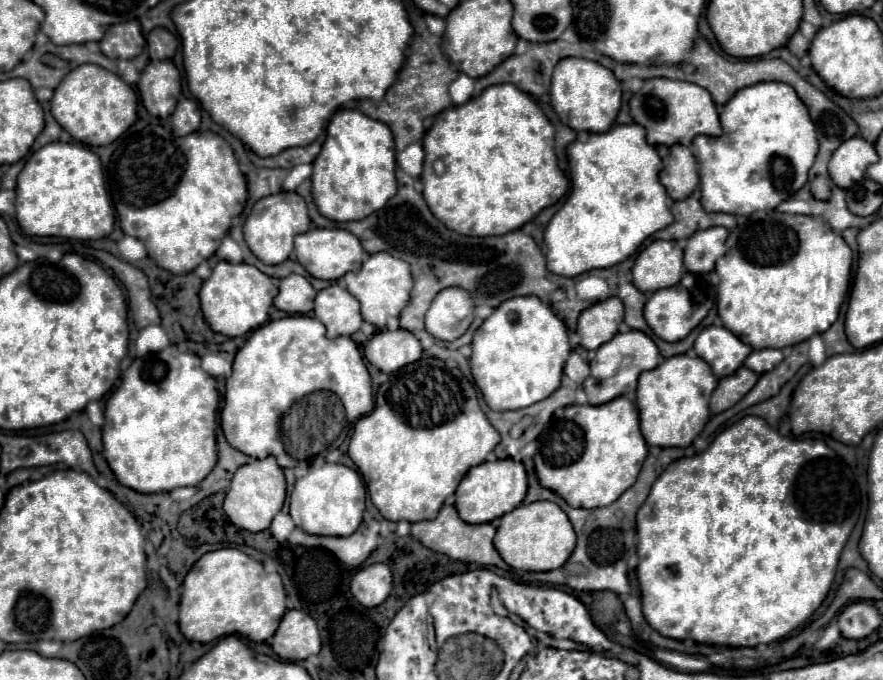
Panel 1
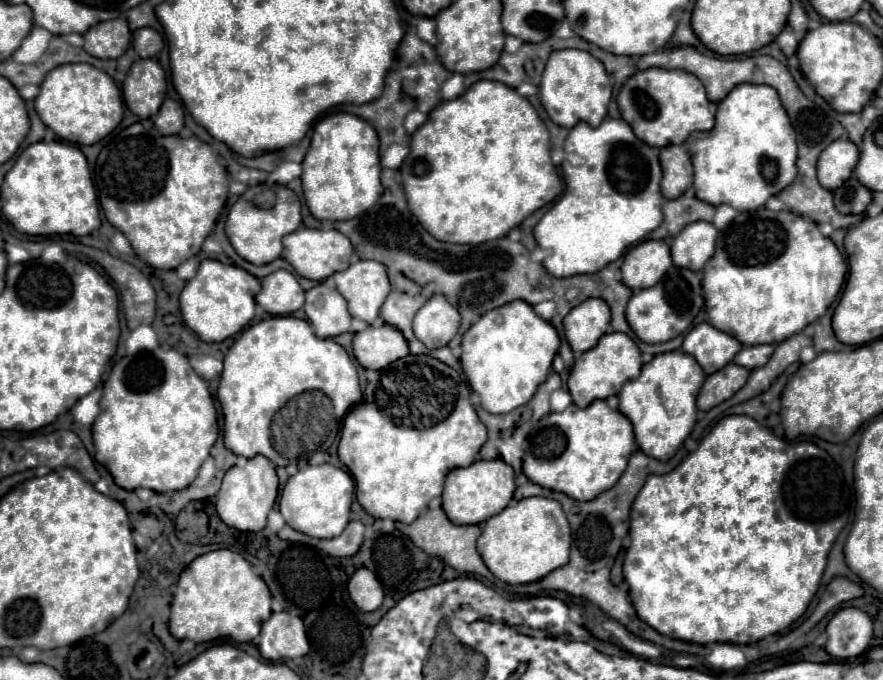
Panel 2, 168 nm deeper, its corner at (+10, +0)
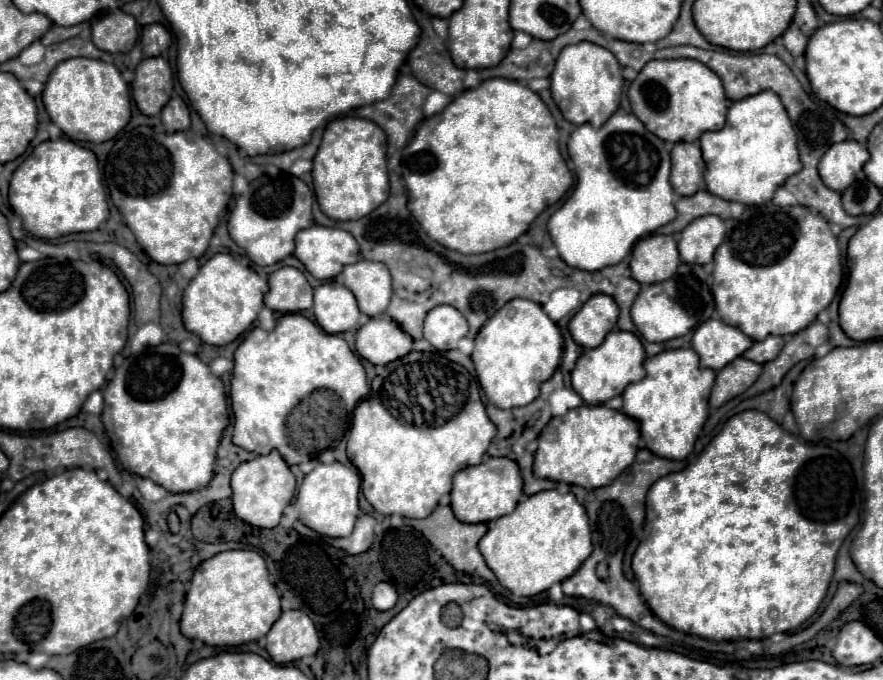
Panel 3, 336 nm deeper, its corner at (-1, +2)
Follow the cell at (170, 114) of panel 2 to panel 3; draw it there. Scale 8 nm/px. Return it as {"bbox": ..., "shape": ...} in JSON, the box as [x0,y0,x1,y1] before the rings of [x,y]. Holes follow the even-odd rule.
{"bbox":[162,96,190,132],"shape":[[[172,96],[162,110],[162,124],[166,132],[178,132],[190,128],[190,110],[180,96]]]}

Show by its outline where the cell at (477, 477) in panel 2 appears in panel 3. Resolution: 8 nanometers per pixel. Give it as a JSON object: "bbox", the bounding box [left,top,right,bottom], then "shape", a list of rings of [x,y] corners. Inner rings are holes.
{"bbox":[452,458,522,522],"shape":[[[486,458],[478,466],[468,466],[454,476],[452,510],[460,522],[490,522],[514,512],[522,496],[522,476],[518,464],[510,458]]]}

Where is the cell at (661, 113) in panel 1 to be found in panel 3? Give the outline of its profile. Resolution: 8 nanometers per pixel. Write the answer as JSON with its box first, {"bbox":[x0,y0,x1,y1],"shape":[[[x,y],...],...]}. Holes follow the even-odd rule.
{"bbox":[628,60,728,142],"shape":[[[652,60],[628,88],[634,116],[648,132],[668,142],[696,142],[702,132],[720,130],[728,112],[728,98],[716,72],[698,60]]]}

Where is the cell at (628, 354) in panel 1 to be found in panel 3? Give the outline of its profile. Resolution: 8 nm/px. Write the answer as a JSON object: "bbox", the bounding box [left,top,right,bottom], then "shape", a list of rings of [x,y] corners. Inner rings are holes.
{"bbox":[572,330,646,404],"shape":[[[612,330],[600,348],[584,350],[572,372],[572,388],[582,396],[586,404],[604,404],[606,400],[620,396],[628,384],[644,378],[646,352],[640,338],[632,332]]]}

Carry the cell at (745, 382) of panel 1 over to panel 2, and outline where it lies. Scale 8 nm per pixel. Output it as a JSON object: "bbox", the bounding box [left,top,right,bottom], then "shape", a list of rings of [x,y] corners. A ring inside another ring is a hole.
{"bbox":[697,364,749,410],"shape":[[[729,364],[723,370],[719,370],[717,374],[707,376],[701,394],[697,396],[697,408],[699,410],[711,410],[713,406],[725,402],[727,398],[731,398],[745,382],[747,382],[749,370],[745,370],[743,366],[737,364]]]}

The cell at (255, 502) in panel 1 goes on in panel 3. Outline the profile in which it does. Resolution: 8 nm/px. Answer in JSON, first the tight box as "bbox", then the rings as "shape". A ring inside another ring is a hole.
{"bbox":[232,450,296,528],"shape":[[[272,450],[268,456],[258,456],[254,460],[242,462],[232,474],[232,506],[240,520],[256,528],[274,528],[280,522],[282,510],[294,496],[296,480],[282,456]]]}

